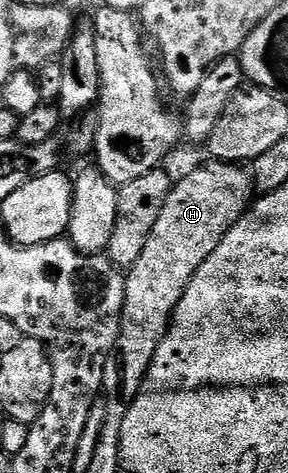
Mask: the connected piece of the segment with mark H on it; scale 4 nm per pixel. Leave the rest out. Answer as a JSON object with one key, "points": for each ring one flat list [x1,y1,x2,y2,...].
{"points":[[208,161,202,167,197,167,194,171,189,171,180,180,174,182,173,191,167,197,167,201,163,205,163,213,159,213,159,221,155,221,155,229,151,229,151,237,147,237,147,246,143,249,143,253,139,253,139,261,135,261,135,265,128,268,125,277,125,300,123,301,123,313,121,314,121,332,119,333,119,341,117,349,107,361,107,369,105,370,104,394,108,395,126,395,132,397,140,393,143,381,147,377,147,373,151,369,151,361,155,357,155,353,159,349,159,345,163,341,163,337,169,328,169,322,173,320,175,309,179,305,179,301,183,297,183,293,187,293,187,285,191,285,191,277,195,277,195,273,199,273,199,265,203,265,203,261,207,261,207,257,211,257,211,253,215,253,215,249,219,249,219,241,223,241,223,237,227,237,227,233,234,225,245,216,245,212,249,210,255,199,255,179,252,174,244,166,235,163,222,163,220,161]]}

